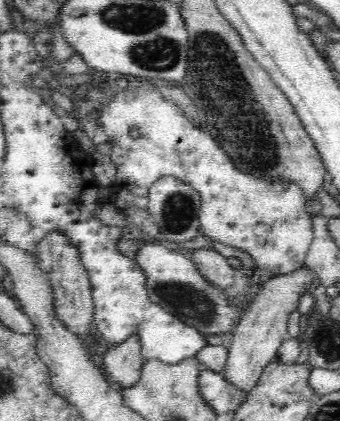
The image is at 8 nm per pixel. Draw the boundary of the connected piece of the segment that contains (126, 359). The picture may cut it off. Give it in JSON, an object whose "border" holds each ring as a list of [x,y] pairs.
{"border":[[[132,334],[128,340],[106,351],[101,369],[111,379],[112,385],[120,389],[139,377],[142,364],[140,341]]]}

